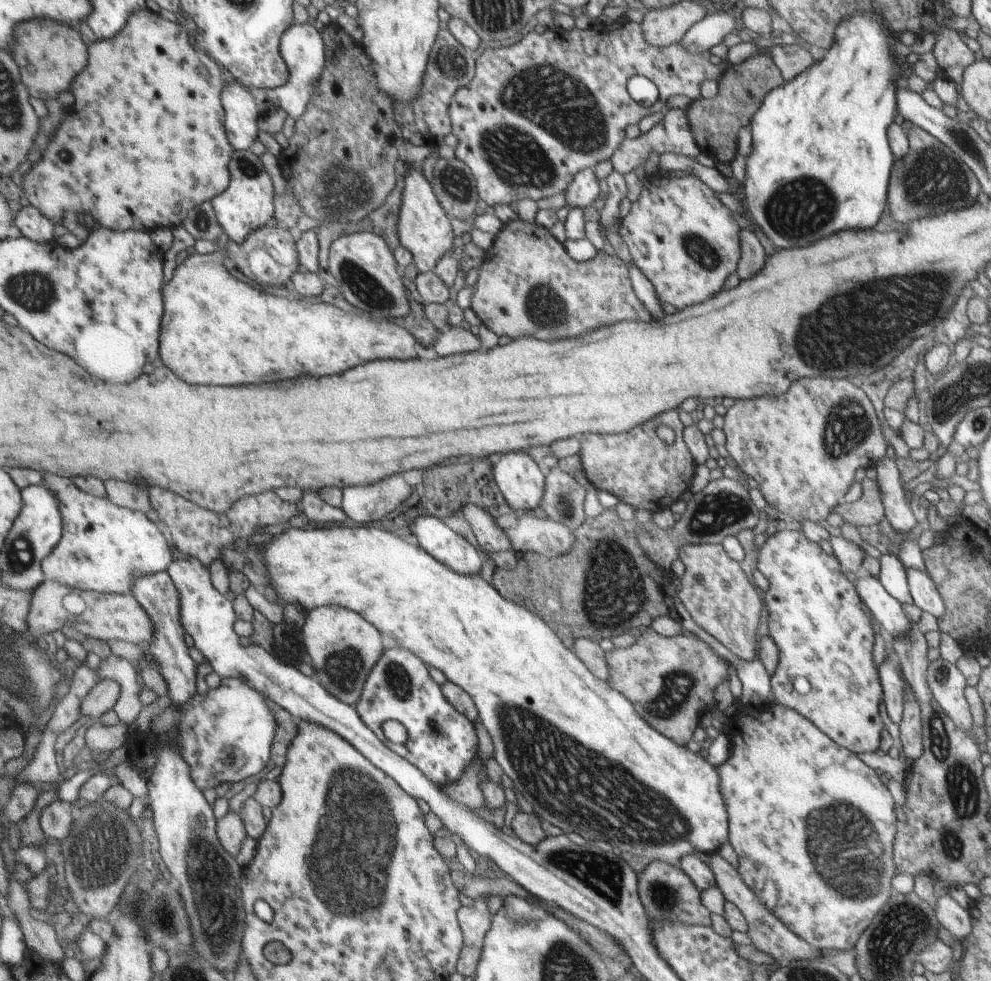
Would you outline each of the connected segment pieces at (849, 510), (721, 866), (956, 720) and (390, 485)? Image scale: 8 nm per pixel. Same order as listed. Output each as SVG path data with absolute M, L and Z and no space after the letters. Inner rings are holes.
M870 472L858 486L857 493L845 504L835 505L831 512L839 514L845 525L874 526L884 518L883 505L880 503L880 491L874 474Z
M717 851L709 854L709 868L712 869L715 878L715 885L721 891L725 900L737 906L744 916L747 925L747 936L750 938L753 946L761 952L773 957L776 965L784 961L791 962L799 959L816 959L821 957L821 951L814 949L807 941L793 934L775 914L771 914L761 901L758 900L756 893L749 885L745 884L736 868L733 867Z
M938 657L928 663L927 679L929 690L941 710L957 729L969 730L972 716L964 697L966 680L957 667Z
M393 476L371 486L343 490L341 508L357 524L365 524L389 514L409 494L411 488L407 481L401 476Z

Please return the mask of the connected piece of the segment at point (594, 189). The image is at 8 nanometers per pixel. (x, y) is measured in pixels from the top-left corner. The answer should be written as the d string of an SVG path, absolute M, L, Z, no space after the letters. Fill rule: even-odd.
M585 169L572 179L564 190L567 209L583 209L585 206L596 205L601 193L592 169Z

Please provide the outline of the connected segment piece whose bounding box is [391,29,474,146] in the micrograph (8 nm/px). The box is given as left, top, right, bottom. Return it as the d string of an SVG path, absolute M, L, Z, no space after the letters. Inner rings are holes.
M440 30L433 43L433 48L427 58L427 66L423 71L420 84L419 98L413 103L403 103L391 100L393 118L401 125L407 142L415 146L428 144L441 144L441 138L451 132L448 119L448 106L453 93L462 86L467 86L474 78L473 56L465 47L448 31Z

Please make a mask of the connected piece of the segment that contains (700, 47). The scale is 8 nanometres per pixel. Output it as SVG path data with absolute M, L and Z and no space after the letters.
M715 11L704 16L678 43L689 53L705 52L713 45L718 45L722 38L735 28L732 18L724 11Z

